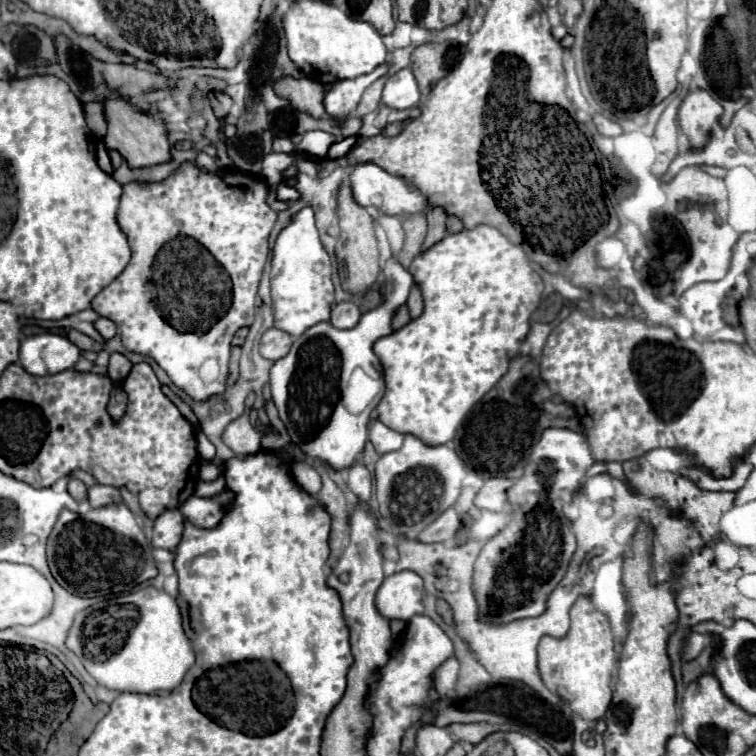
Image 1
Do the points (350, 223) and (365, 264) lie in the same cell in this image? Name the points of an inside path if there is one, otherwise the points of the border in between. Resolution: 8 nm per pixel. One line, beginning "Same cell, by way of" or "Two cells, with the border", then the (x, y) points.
Same cell, by way of (360, 261)

